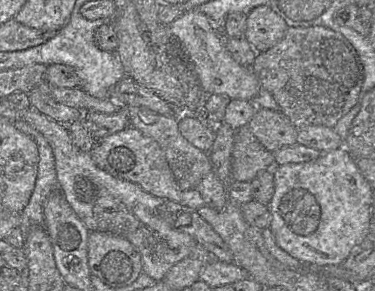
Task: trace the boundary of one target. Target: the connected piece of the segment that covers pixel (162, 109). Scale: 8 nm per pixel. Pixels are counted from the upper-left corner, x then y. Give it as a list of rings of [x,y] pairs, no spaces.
[[[124,76],[116,84],[112,98],[125,106],[144,106],[161,115],[175,116],[175,110],[168,102],[130,76]]]

